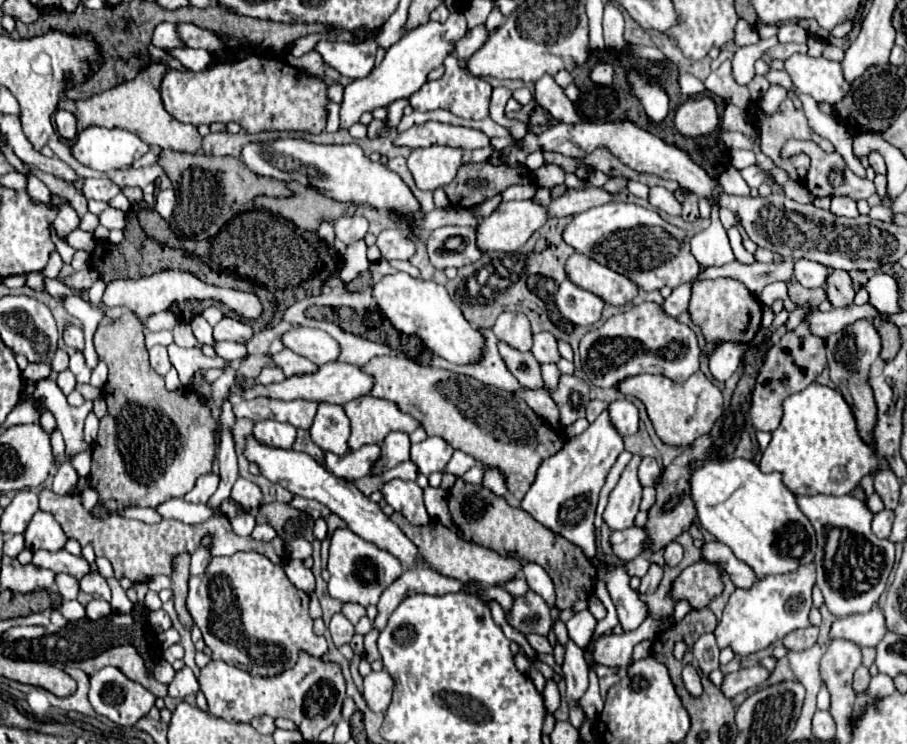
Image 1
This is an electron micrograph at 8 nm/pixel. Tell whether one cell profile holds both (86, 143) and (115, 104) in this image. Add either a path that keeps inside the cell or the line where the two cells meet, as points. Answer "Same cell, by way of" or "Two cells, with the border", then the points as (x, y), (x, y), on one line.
Two cells, with the border (78, 131), (83, 131), (91, 126), (122, 128), (139, 136), (152, 149)

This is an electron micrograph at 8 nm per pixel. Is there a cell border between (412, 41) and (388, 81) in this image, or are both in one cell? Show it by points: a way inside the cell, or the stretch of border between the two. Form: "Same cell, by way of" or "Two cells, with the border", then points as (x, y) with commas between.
Same cell, by way of (406, 62)

